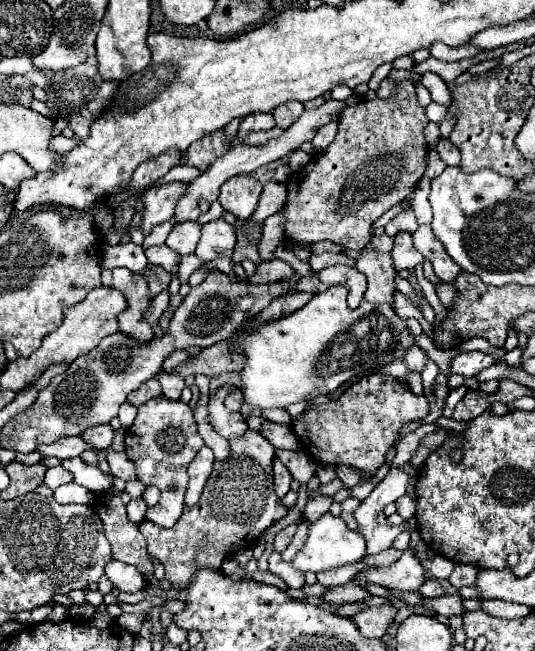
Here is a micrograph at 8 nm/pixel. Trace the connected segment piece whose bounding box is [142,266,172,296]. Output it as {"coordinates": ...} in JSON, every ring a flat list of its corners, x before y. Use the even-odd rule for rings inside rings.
{"coordinates":[[154,268,154,270,144,270,142,272,144,276,146,276,146,280,148,280,148,284,150,284,150,292,152,292,152,296,156,296,156,294,160,294,164,288,168,288,168,284,170,284,170,278,172,278,172,274,170,272,166,272,164,268]]}

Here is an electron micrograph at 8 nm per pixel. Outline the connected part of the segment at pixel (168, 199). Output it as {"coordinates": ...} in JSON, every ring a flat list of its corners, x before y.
{"coordinates":[[170,182,170,184,164,184,160,188,150,188,140,196,140,200,144,204,140,230,144,236,148,236,152,232,150,228,172,218,174,206,176,206,178,198,184,194,184,190,186,190,186,184]]}

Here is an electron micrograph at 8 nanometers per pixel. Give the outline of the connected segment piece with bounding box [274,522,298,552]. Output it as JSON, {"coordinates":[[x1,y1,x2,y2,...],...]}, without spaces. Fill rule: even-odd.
{"coordinates":[[294,522,294,524,290,524,290,526,286,526,284,530,280,530,278,534,276,534,276,538,274,538,274,550,278,550,278,552,282,552,288,544,290,544,290,540,292,540,292,536,294,536,294,532,296,532,296,528,298,528,298,524]]}

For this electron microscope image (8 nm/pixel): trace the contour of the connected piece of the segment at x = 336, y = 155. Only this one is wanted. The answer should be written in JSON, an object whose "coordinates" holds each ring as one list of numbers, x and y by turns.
{"coordinates":[[412,80,396,82,396,94,388,100,364,100,346,106,338,118,338,134,334,142,314,156,302,170,292,174,287,183,286,236,298,244,312,244,330,240,340,246,362,250,372,238,372,224,394,204,414,194,416,182,424,176,428,162,428,146,424,128,428,126,426,110,418,104,416,84]]}

